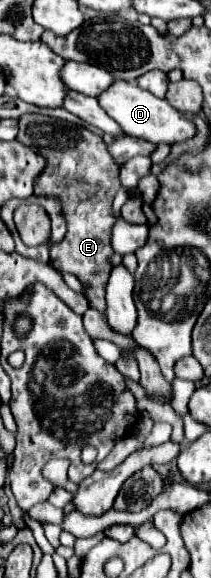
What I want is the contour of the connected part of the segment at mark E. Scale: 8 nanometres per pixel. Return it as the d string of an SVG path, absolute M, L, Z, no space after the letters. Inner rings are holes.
M25 113L17 121L17 141L47 157L47 169L43 169L43 173L35 179L35 193L55 193L55 197L63 203L65 217L71 223L65 239L49 245L51 265L61 265L63 273L75 275L85 285L89 307L103 313L105 285L109 279L113 255L111 227L115 215L111 211L111 203L121 187L119 165L111 159L101 135L91 133L87 127L35 113Z

